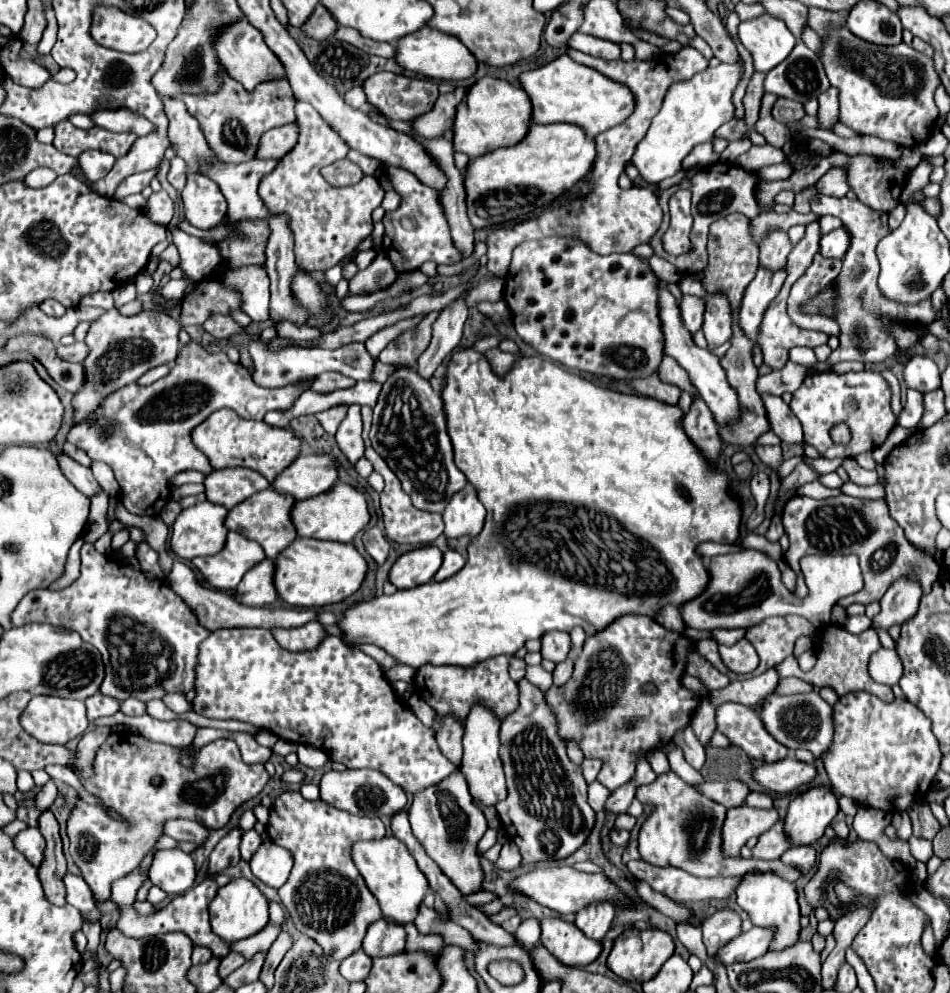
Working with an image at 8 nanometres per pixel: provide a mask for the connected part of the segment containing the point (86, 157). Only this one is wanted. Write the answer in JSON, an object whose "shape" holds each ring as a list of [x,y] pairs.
{"shape":[[[87,150],[85,154],[79,156],[79,162],[81,162],[81,170],[83,174],[97,182],[101,178],[107,176],[107,172],[113,168],[115,164],[115,158],[111,154],[105,154],[105,152],[99,152],[99,150]]]}

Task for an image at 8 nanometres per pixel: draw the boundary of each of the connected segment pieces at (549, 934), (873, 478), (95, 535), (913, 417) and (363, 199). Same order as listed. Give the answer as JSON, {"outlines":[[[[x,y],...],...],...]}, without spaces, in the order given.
{"outlines":[[[[563,918],[541,920],[541,942],[559,962],[573,968],[591,964],[601,952],[601,942],[585,938],[573,922]]],[[[847,458],[843,462],[843,468],[847,470],[849,474],[849,480],[855,482],[855,484],[861,484],[861,482],[877,482],[879,480],[879,474],[875,470],[865,470],[861,468],[853,458]]],[[[99,494],[97,498],[91,500],[91,514],[89,514],[89,520],[85,526],[85,534],[81,536],[85,542],[95,542],[107,532],[107,528],[109,528],[107,502],[109,502],[109,496],[103,496],[103,494]]],[[[909,390],[907,392],[907,404],[897,418],[897,424],[901,428],[915,428],[921,420],[921,414],[923,414],[923,396],[921,396],[921,392]]],[[[299,100],[295,104],[295,116],[297,116],[299,132],[301,132],[299,140],[297,140],[295,148],[283,156],[283,162],[277,166],[277,170],[261,182],[259,196],[265,202],[265,206],[269,208],[269,214],[289,216],[289,228],[295,238],[295,248],[293,248],[295,264],[299,270],[311,274],[315,270],[329,270],[337,264],[343,264],[347,256],[357,252],[359,244],[373,232],[371,212],[381,204],[385,192],[383,192],[379,180],[369,175],[365,175],[361,182],[351,188],[335,188],[335,186],[327,184],[325,178],[319,174],[319,170],[339,158],[345,158],[349,152],[349,146],[343,142],[343,138],[329,124],[325,124],[325,120],[317,114],[317,110],[313,110],[313,106],[309,106],[307,102]]]]}

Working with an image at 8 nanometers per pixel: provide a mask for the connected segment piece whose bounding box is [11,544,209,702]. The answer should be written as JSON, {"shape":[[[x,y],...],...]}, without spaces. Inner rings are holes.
{"shape":[[[83,544],[81,548],[81,576],[63,590],[31,590],[11,612],[11,624],[23,626],[31,622],[45,622],[53,626],[71,628],[81,634],[81,638],[95,648],[99,648],[105,664],[105,680],[101,684],[101,694],[111,696],[115,700],[125,700],[135,696],[141,702],[151,698],[163,698],[169,692],[185,694],[193,688],[193,666],[197,662],[197,646],[207,638],[197,618],[193,618],[191,610],[185,602],[169,590],[167,582],[149,582],[139,570],[131,570],[129,566],[111,560],[99,554],[93,544]]]}

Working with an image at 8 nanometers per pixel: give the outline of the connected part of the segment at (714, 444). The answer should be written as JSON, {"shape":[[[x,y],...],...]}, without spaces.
{"shape":[[[699,392],[693,394],[693,404],[683,420],[685,432],[689,434],[689,438],[703,450],[703,454],[709,460],[717,460],[719,456],[719,448],[721,448],[721,440],[719,440],[719,432],[717,432],[717,424],[713,420],[711,410],[705,406],[703,398]]]}

